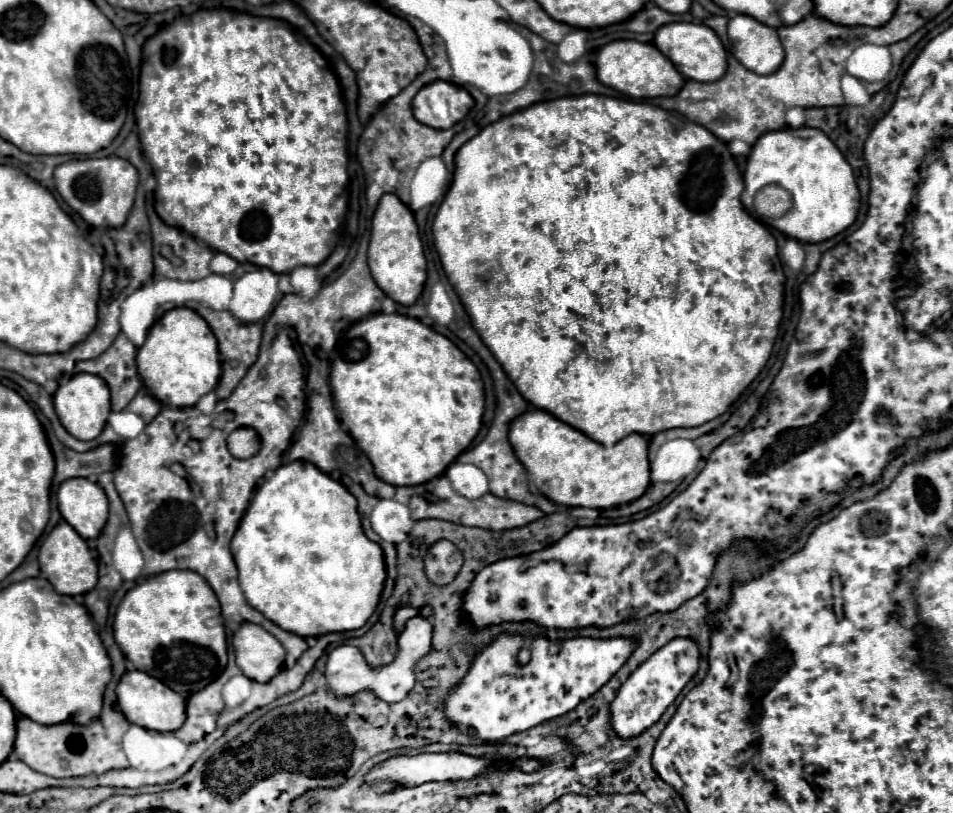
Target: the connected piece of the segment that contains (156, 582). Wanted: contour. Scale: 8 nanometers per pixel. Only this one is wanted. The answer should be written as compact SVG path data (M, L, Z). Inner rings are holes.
M188 569L166 571L124 595L114 617L114 639L138 671L160 679L176 693L192 695L216 681L228 663L224 625L208 625L220 613L218 597L204 577Z

